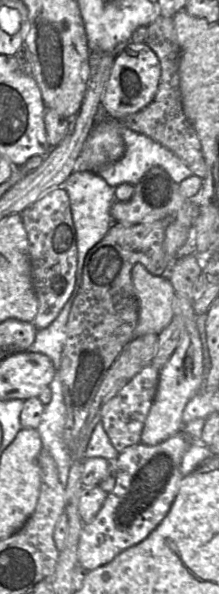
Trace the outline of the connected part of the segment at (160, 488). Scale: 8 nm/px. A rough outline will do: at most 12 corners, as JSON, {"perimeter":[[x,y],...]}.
{"perimeter":[[139,442],[84,523],[78,565],[110,563],[164,520],[190,443]]}

